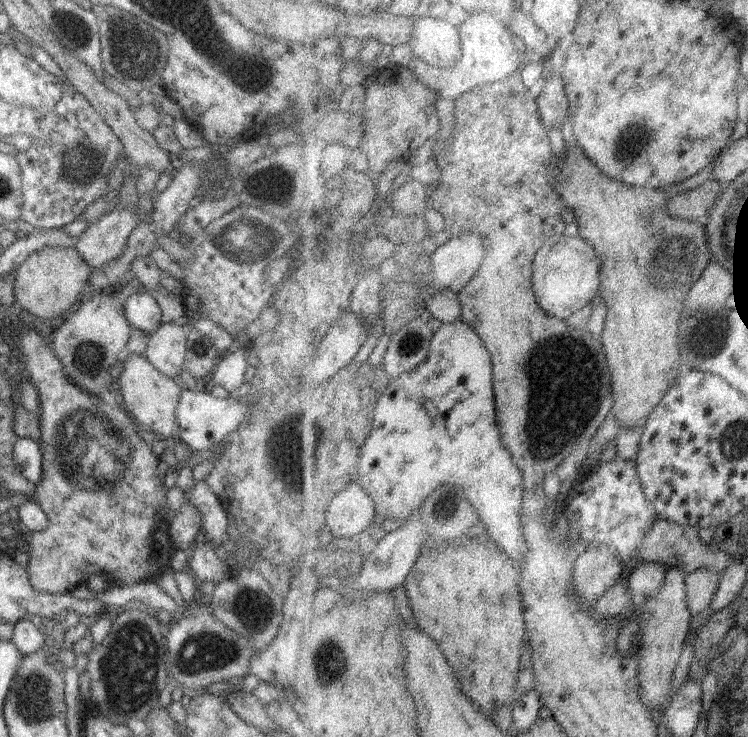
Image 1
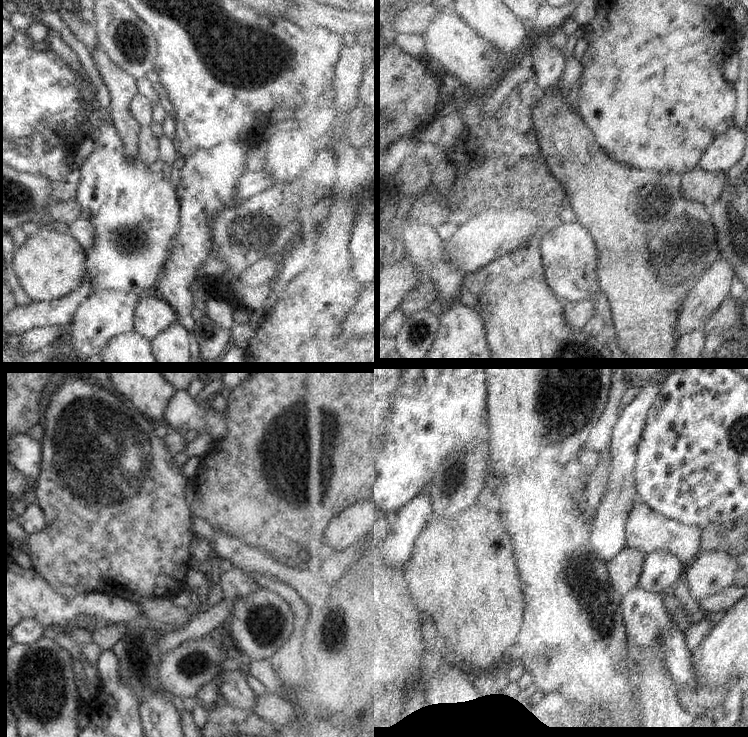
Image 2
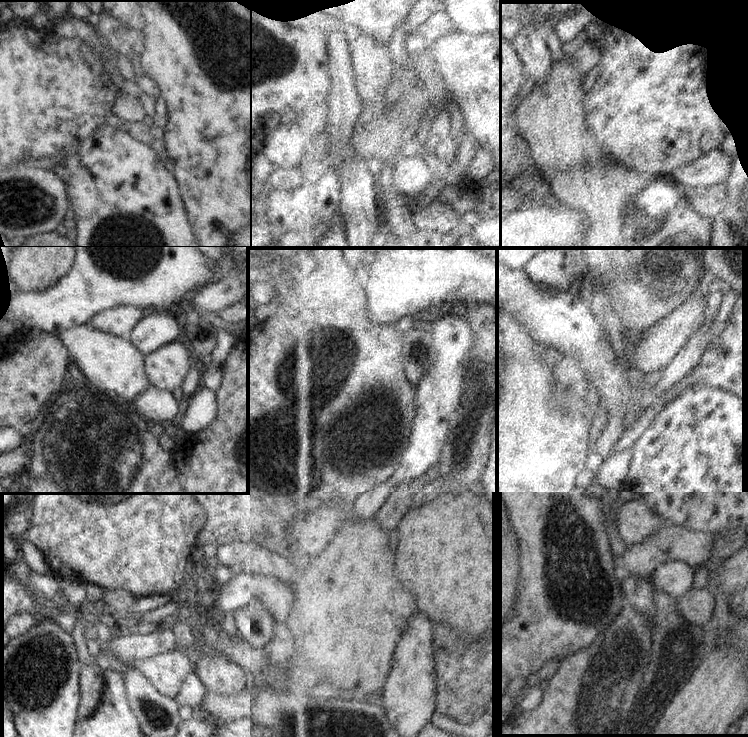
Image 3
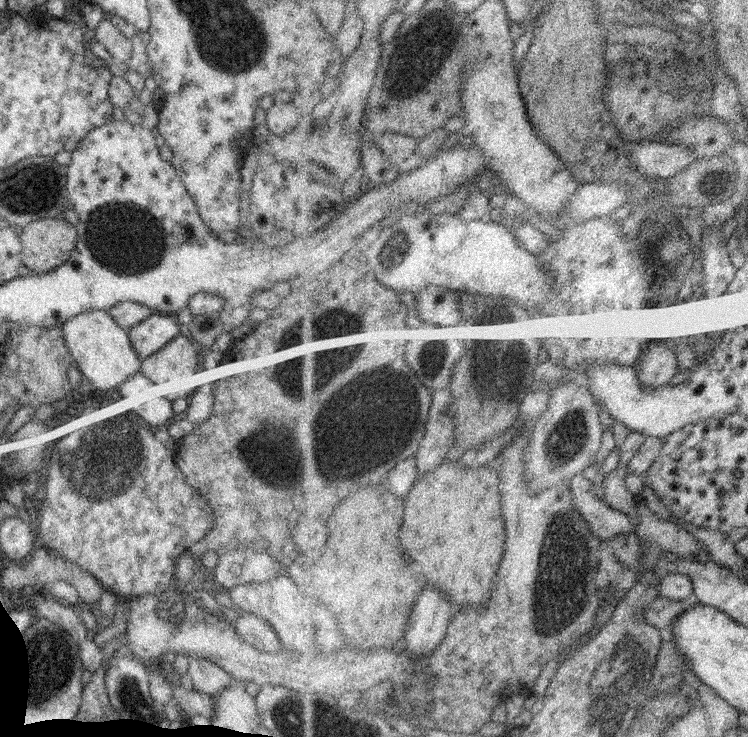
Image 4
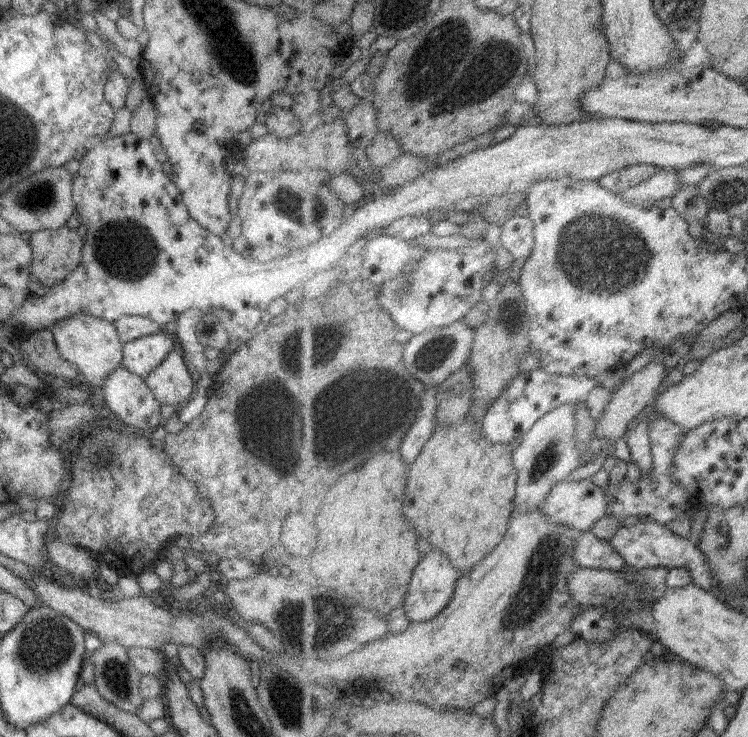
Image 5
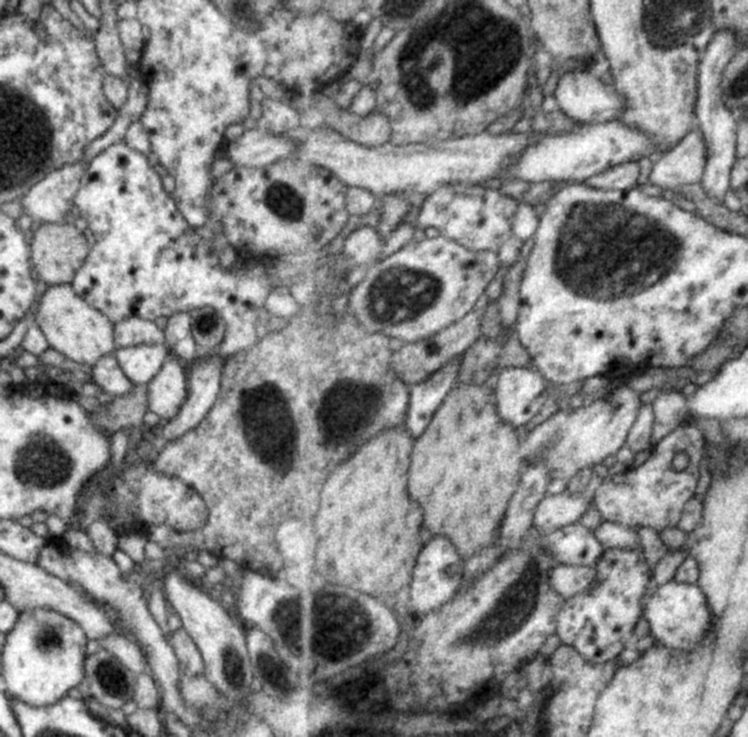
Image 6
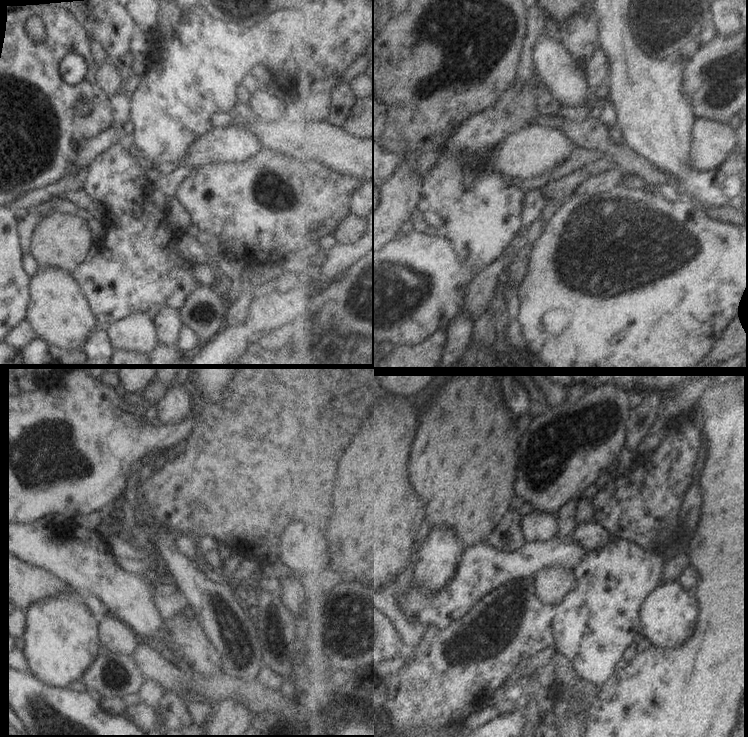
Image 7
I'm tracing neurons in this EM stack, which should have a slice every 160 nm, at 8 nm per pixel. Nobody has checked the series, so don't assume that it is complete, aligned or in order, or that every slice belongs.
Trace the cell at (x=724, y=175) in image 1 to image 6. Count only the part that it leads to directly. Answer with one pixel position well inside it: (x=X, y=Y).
(x=625, y=177)

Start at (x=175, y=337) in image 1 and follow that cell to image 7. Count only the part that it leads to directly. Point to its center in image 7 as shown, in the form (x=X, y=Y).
(x=175, y=403)

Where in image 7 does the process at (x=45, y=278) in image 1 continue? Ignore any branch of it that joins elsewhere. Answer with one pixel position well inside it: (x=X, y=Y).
(x=61, y=241)

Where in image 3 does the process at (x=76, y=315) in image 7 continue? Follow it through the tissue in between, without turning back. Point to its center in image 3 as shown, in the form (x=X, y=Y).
(x=111, y=363)

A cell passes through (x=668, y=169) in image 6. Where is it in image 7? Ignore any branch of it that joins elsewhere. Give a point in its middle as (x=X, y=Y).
(x=713, y=141)

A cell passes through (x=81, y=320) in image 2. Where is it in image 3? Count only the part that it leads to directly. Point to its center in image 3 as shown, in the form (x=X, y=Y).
(x=118, y=320)

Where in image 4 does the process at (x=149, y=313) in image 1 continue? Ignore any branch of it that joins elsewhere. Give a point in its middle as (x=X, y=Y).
(x=152, y=335)

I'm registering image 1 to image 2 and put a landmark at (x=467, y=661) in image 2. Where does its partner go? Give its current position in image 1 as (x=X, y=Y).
(x=467, y=671)

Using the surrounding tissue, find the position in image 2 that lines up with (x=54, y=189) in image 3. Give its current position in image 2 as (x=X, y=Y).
(x=56, y=181)

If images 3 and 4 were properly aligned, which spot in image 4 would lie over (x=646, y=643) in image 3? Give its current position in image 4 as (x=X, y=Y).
(x=644, y=652)

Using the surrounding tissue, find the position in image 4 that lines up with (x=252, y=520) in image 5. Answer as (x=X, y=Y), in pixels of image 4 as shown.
(x=253, y=524)

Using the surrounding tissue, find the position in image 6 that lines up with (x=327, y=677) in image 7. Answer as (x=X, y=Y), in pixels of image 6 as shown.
(x=319, y=680)

